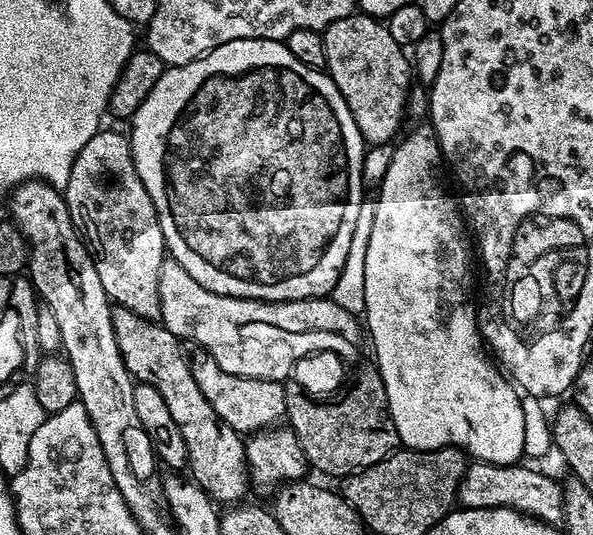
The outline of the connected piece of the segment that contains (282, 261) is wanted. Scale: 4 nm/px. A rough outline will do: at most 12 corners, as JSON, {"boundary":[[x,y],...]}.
{"boundary":[[280,40],[163,70],[128,127],[169,259],[331,295],[367,145]]}

